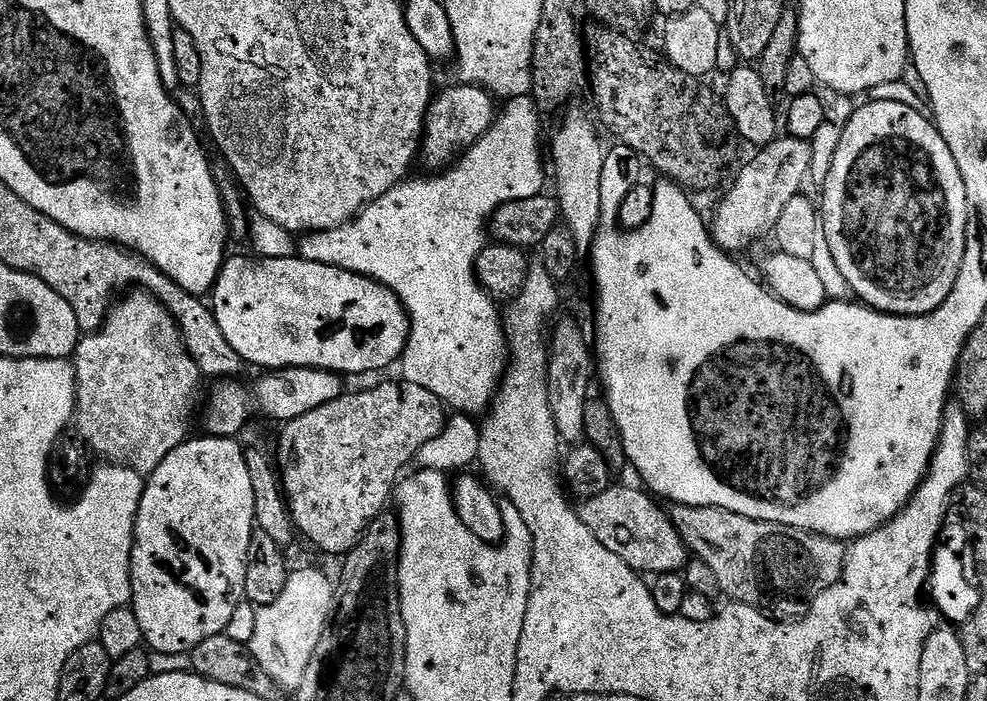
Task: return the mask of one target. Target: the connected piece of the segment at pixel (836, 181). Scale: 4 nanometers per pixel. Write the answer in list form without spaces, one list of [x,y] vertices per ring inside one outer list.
[[[900,102],[861,103],[856,113],[850,118],[850,126],[846,126],[842,134],[838,154],[834,154],[834,166],[830,166],[830,178],[826,178],[822,203],[824,203],[824,208],[822,204],[822,227],[826,230],[826,242],[830,242],[830,254],[834,254],[834,262],[838,262],[838,270],[842,270],[842,278],[846,278],[853,293],[867,307],[893,316],[924,316],[927,312],[933,312],[935,308],[942,306],[942,302],[946,302],[946,298],[954,290],[954,282],[960,273],[962,258],[966,250],[968,199],[966,198],[966,182],[962,182],[958,162],[954,162],[954,154],[950,154],[950,146],[946,146],[942,134],[931,119],[922,118],[917,111]]]

